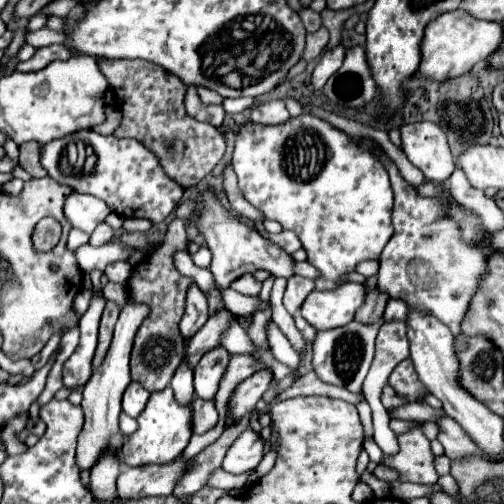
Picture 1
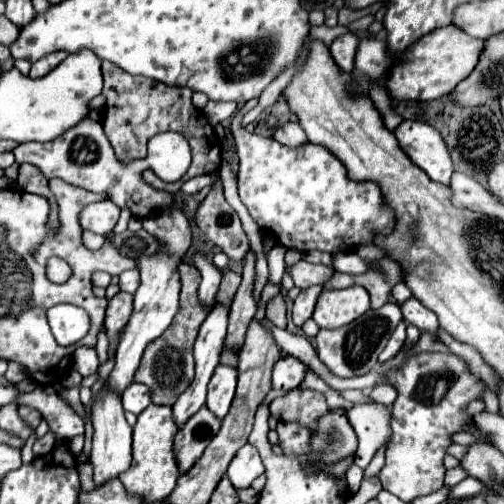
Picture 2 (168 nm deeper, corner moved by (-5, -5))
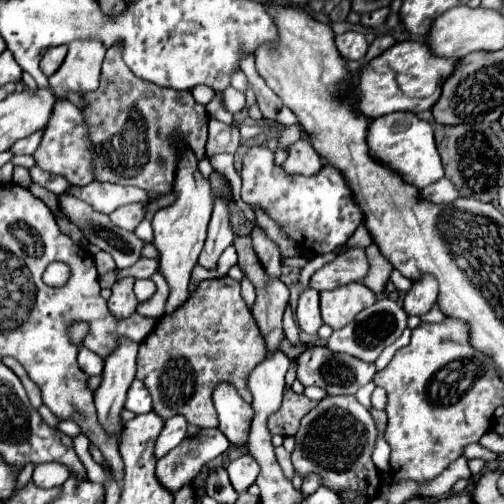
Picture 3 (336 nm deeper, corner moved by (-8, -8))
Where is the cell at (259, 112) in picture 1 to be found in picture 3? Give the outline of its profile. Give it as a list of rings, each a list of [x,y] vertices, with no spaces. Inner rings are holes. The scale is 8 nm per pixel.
[[[298,140],[290,146],[288,150],[288,158],[282,164],[286,172],[294,172],[294,174],[304,174],[304,176],[312,176],[322,168],[322,158],[314,152],[312,144],[306,140]]]

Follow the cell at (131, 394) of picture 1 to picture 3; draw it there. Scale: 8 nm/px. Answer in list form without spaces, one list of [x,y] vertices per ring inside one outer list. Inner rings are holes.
[[[134,380],[128,390],[126,410],[134,412],[134,414],[146,414],[152,410],[152,400],[148,398],[148,390],[140,380]]]

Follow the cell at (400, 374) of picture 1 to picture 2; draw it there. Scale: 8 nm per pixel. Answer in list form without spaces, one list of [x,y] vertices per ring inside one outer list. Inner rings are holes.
[[[421,333],[421,337],[417,339],[417,343],[411,347],[411,349],[401,349],[391,361],[385,361],[377,367],[373,367],[367,375],[361,375],[361,377],[349,377],[349,379],[341,379],[337,375],[333,375],[321,361],[313,361],[311,367],[313,371],[331,387],[331,389],[337,389],[337,391],[343,391],[343,389],[371,389],[375,387],[381,377],[387,379],[389,385],[393,385],[397,389],[397,399],[393,403],[393,409],[391,409],[391,441],[385,449],[385,467],[381,469],[379,473],[379,479],[383,483],[383,489],[387,489],[389,493],[397,495],[401,501],[413,501],[417,497],[423,497],[423,495],[429,495],[437,489],[443,487],[443,475],[445,475],[445,467],[443,467],[443,457],[447,453],[447,447],[453,443],[451,437],[455,433],[461,433],[465,431],[471,423],[473,423],[473,417],[467,413],[467,405],[475,399],[481,399],[483,391],[485,391],[485,385],[469,371],[467,363],[453,355],[449,349],[443,351],[441,349],[441,341],[435,341],[431,337],[431,333]]]

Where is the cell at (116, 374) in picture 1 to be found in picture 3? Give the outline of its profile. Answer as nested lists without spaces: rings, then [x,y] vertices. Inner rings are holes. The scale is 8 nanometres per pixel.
[[[186,150],[178,164],[176,180],[174,180],[174,192],[178,194],[178,198],[172,206],[160,208],[152,218],[152,230],[154,230],[152,244],[158,250],[158,272],[164,276],[164,280],[168,282],[168,288],[170,288],[168,300],[164,306],[164,314],[160,318],[172,316],[172,312],[176,312],[176,308],[180,308],[188,300],[190,274],[192,274],[192,268],[196,266],[198,254],[206,240],[206,228],[208,228],[208,220],[212,214],[214,196],[212,196],[212,188],[210,188],[208,180],[200,176],[196,164],[198,162],[192,156],[192,152]]]

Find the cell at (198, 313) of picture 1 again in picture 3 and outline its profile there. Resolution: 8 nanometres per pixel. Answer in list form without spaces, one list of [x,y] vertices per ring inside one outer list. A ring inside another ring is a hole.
[[[216,198],[214,200],[214,212],[208,224],[208,238],[204,242],[204,248],[200,252],[198,264],[202,268],[214,270],[218,264],[220,254],[224,252],[226,246],[230,246],[234,240],[232,230],[230,230],[230,222],[228,222],[228,202],[224,198]]]

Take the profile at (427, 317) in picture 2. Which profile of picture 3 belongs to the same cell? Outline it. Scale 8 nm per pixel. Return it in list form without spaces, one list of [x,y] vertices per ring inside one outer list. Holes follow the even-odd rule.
[[[424,276],[412,284],[412,290],[406,292],[404,310],[410,316],[424,316],[436,304],[438,288],[432,276]]]

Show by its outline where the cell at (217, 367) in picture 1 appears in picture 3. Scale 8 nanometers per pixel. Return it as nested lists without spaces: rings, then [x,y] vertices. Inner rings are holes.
[[[218,384],[214,388],[214,408],[218,412],[218,428],[232,444],[244,444],[248,440],[248,428],[254,416],[250,404],[246,404],[236,388],[230,384]]]

